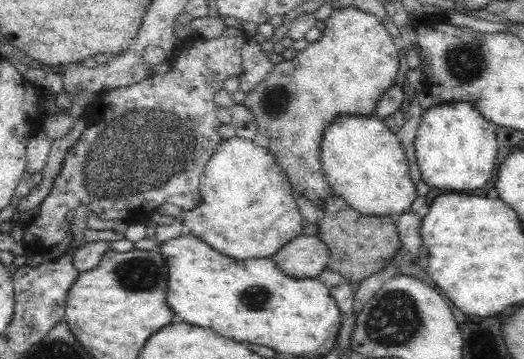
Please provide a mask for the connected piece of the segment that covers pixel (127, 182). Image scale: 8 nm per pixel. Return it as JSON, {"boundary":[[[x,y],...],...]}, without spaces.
{"boundary":[[[226,27],[224,33],[219,38],[214,40],[196,40],[192,46],[187,46],[180,54],[176,56],[176,60],[170,60],[170,70],[164,74],[150,75],[142,82],[124,86],[105,92],[99,92],[94,100],[90,102],[90,109],[86,116],[87,126],[81,134],[77,142],[67,150],[62,164],[61,172],[56,177],[53,186],[46,198],[39,204],[40,213],[31,219],[28,224],[24,225],[24,240],[37,243],[42,249],[50,248],[54,245],[62,243],[67,236],[69,224],[66,220],[66,213],[76,209],[78,206],[87,206],[89,210],[98,215],[98,218],[106,220],[122,220],[131,221],[133,219],[141,219],[151,214],[161,204],[170,202],[180,206],[181,210],[192,210],[202,202],[202,197],[199,193],[199,176],[204,172],[204,168],[211,156],[216,150],[216,146],[222,142],[223,138],[220,135],[220,126],[223,124],[216,117],[216,104],[213,101],[214,94],[223,88],[224,81],[231,76],[239,76],[243,70],[243,58],[241,55],[242,44],[247,39],[249,29],[246,27]]]}

